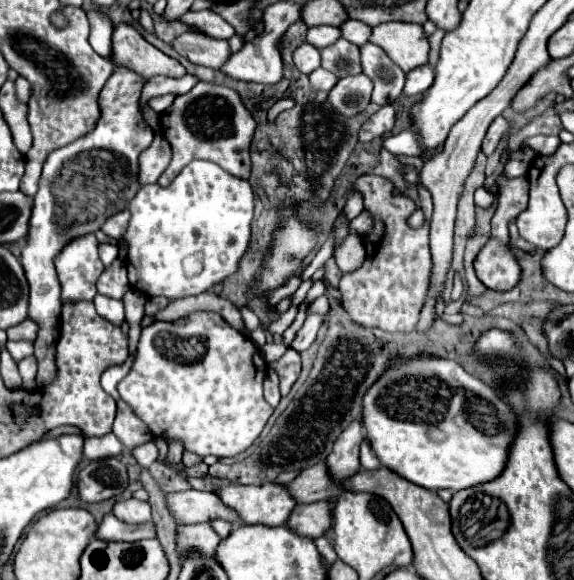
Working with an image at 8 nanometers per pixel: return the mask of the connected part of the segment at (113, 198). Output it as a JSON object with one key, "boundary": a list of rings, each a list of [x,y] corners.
{"boundary":[[[116,66],[98,98],[100,120],[96,128],[76,142],[54,150],[44,162],[38,192],[34,196],[28,242],[22,248],[22,266],[30,284],[28,316],[40,326],[34,342],[34,356],[38,358],[38,388],[43,388],[54,378],[54,328],[62,310],[62,304],[58,302],[58,278],[54,274],[54,258],[58,250],[62,250],[70,238],[102,228],[106,218],[126,210],[140,190],[138,156],[154,138],[152,128],[144,122],[140,112],[142,88],[144,78],[140,74]]]}

